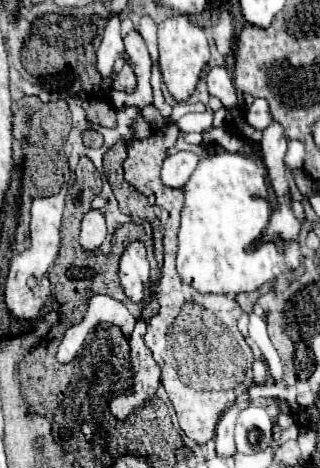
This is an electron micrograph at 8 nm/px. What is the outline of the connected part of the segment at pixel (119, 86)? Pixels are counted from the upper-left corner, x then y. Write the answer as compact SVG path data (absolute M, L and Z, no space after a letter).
M124 65L122 71L114 75L114 79L112 79L112 89L132 93L134 87L136 87L136 75L134 75L134 71L132 71L130 65Z

